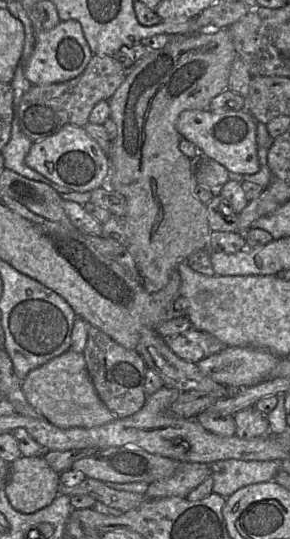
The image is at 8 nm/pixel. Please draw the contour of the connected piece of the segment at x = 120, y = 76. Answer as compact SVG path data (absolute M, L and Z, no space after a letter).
M93 55L85 70L69 81L32 85L20 101L20 129L32 142L36 142L57 133L65 125L84 127L89 123L89 115L95 105L111 98L125 80L127 72L113 56Z

